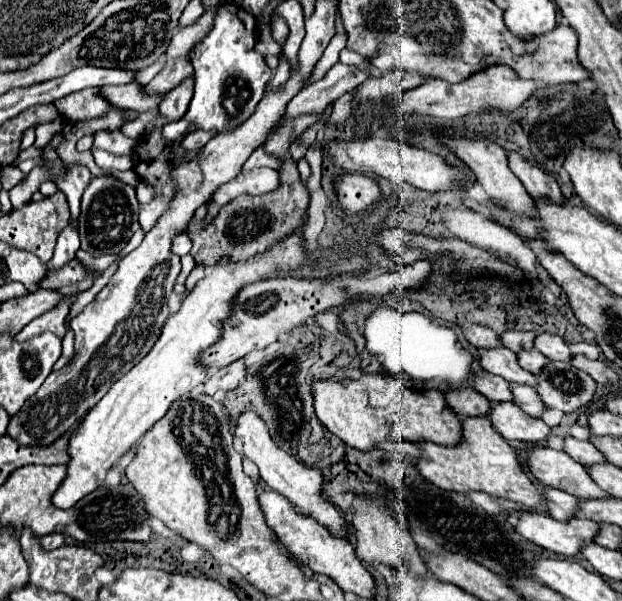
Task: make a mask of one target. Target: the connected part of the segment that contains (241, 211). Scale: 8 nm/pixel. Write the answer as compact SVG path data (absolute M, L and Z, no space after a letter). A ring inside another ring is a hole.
M319 114L317 116L301 116L291 122L281 122L279 132L263 144L267 154L283 160L281 168L277 170L279 188L273 192L259 194L259 196L251 196L251 194L237 196L235 200L221 206L217 216L211 222L207 222L205 228L191 232L189 234L191 242L193 242L191 256L195 258L195 262L213 266L225 254L233 256L233 260L247 260L249 256L255 256L257 252L265 250L269 244L275 244L281 236L287 236L289 232L293 232L293 228L299 228L303 224L305 210L309 206L309 192L307 192L305 184L301 182L297 162L291 158L289 146L293 144L295 136L303 132L303 128L307 128L309 124L317 122L317 120L319 120ZM297 124L299 124L299 132L297 132Z

